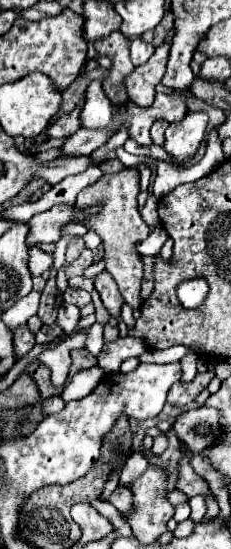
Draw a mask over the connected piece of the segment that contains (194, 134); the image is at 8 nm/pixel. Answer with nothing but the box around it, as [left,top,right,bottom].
[165,112,207,164]

